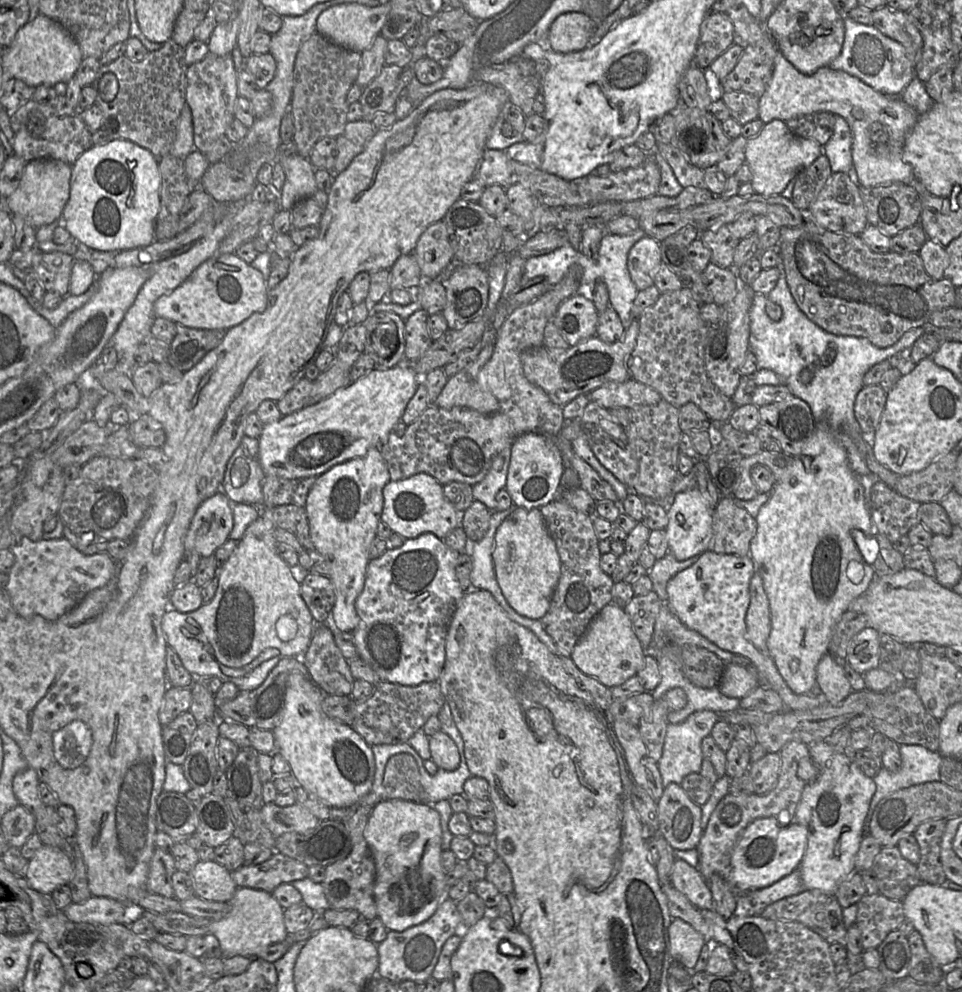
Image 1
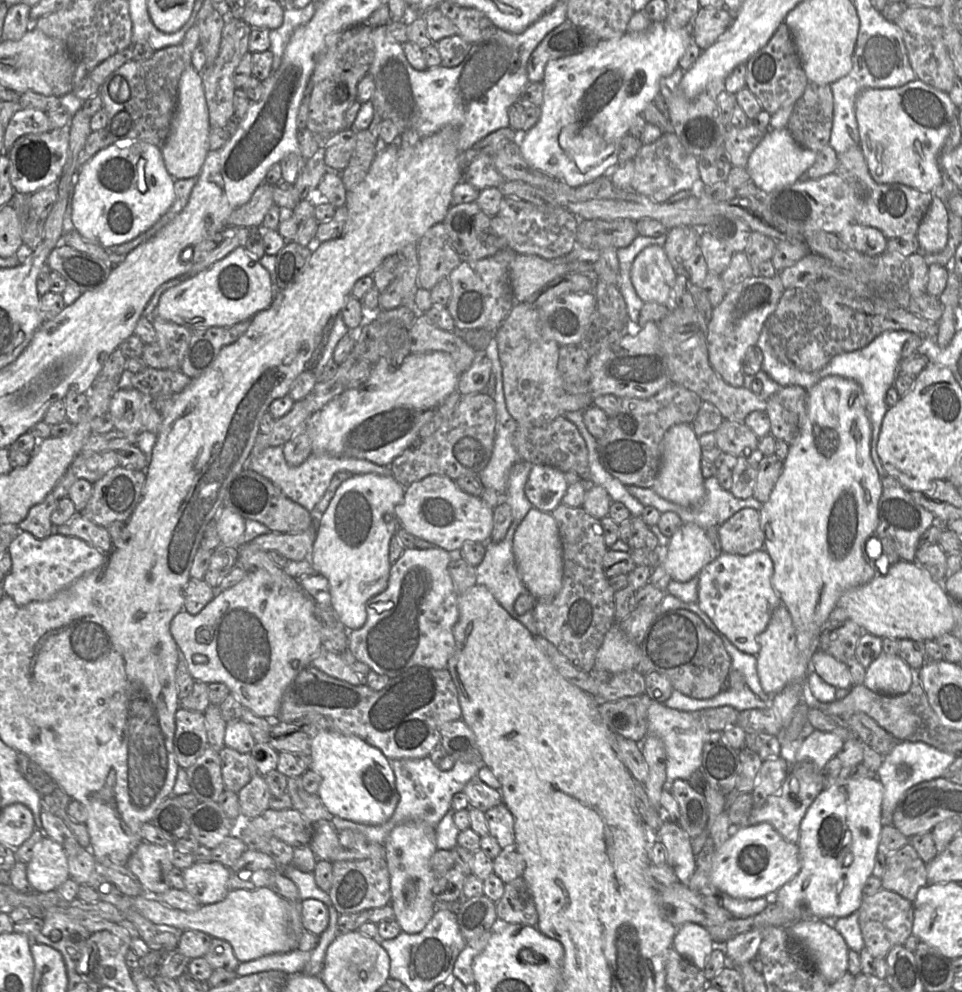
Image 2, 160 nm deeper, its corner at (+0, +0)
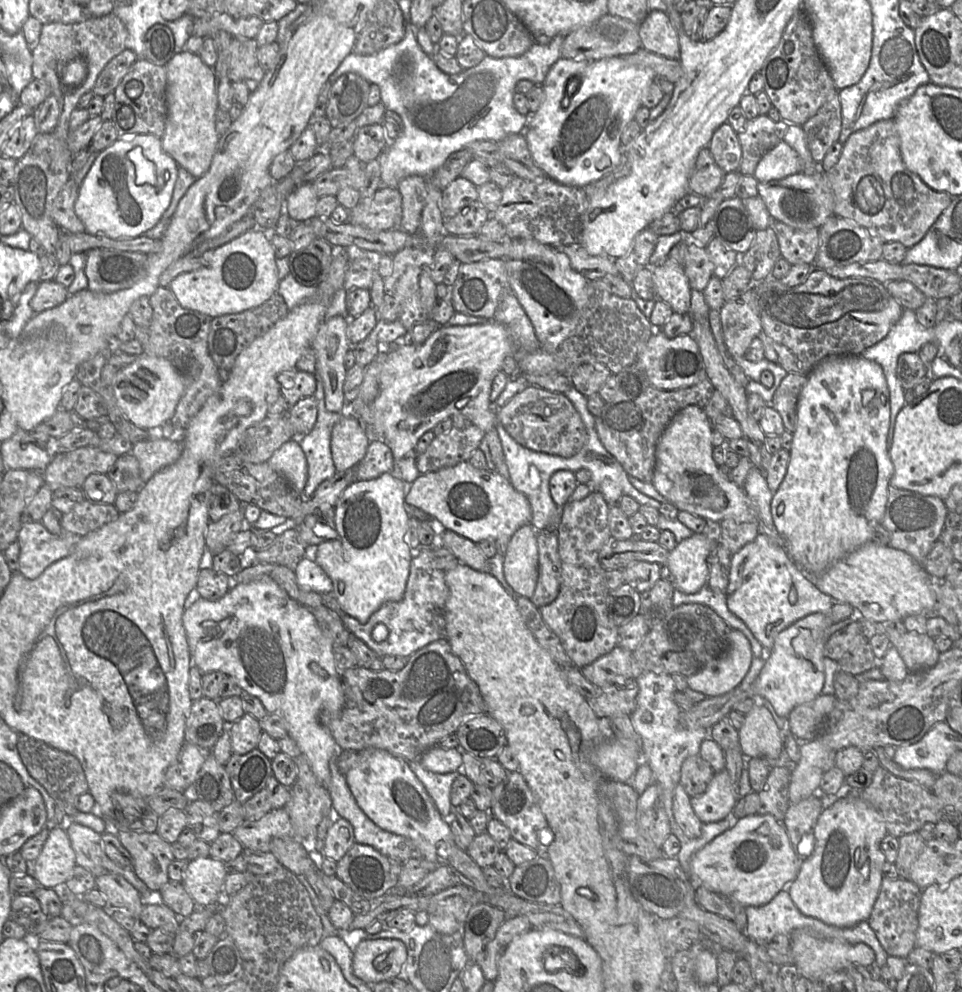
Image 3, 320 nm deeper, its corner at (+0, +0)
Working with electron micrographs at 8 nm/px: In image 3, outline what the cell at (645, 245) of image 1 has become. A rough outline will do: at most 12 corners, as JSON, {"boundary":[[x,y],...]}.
{"boundary":[[668,257],[650,270],[657,300],[689,314],[692,288]]}

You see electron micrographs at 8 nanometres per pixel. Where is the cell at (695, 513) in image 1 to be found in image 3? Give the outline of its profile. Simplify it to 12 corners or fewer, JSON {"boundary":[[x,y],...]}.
{"boundary":[[694,533],[669,552],[663,566],[675,589],[707,585],[713,545]]}

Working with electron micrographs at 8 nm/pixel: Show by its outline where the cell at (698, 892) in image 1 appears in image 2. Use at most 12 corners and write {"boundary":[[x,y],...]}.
{"boundary":[[674,819],[657,838],[678,881],[696,870],[692,838]]}

